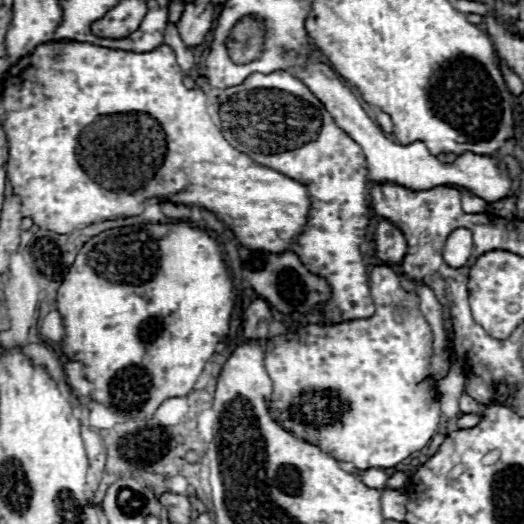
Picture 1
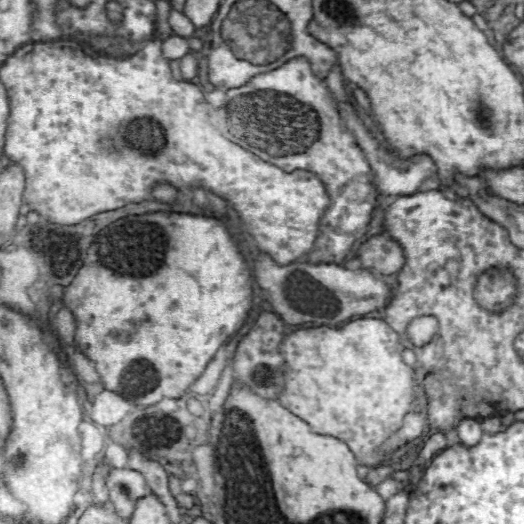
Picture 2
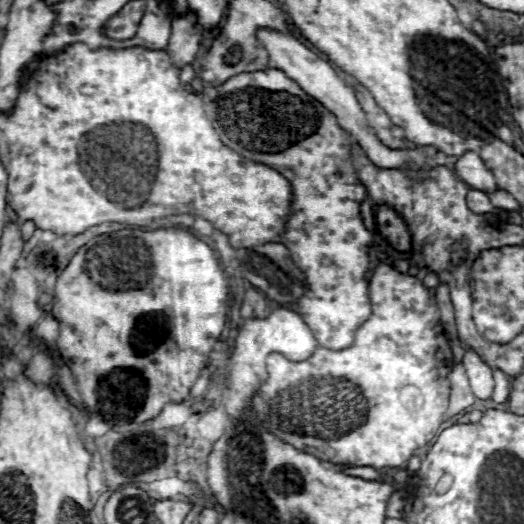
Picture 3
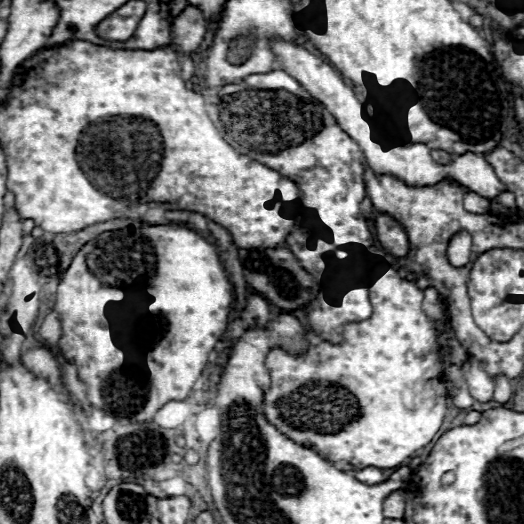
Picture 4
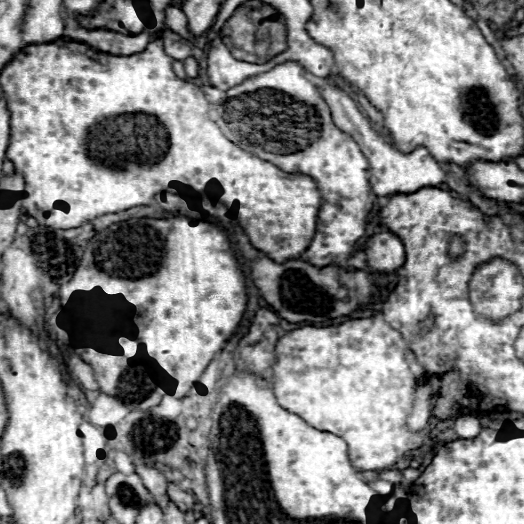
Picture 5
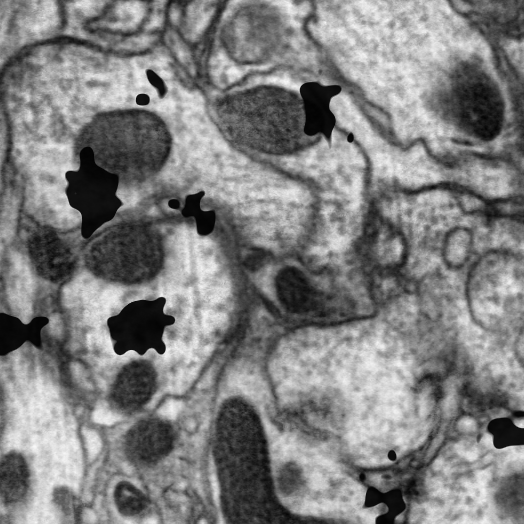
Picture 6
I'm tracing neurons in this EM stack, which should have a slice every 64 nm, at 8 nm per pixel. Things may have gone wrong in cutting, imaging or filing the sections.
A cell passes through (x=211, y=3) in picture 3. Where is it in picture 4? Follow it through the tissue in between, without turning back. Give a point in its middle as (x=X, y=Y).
(x=211, y=4)

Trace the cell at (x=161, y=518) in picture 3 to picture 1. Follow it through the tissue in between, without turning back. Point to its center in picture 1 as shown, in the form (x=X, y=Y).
(x=178, y=507)

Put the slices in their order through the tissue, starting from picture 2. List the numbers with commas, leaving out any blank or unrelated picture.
2, 5, 6, 1, 4, 3

